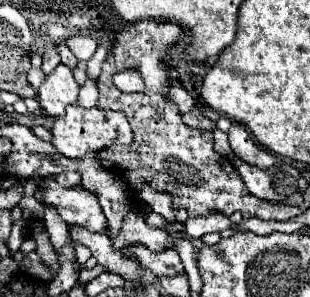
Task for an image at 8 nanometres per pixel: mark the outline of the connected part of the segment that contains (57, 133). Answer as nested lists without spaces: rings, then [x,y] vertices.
[[[79,105],[67,107],[65,115],[55,119],[51,133],[53,133],[51,143],[55,145],[55,149],[61,155],[71,157],[71,159],[81,159],[89,153],[101,151],[101,149],[117,145],[117,143],[129,145],[129,143],[133,143],[133,137],[135,137],[131,123],[129,123],[129,119],[123,111],[111,111],[111,109],[101,109],[101,107],[85,109],[85,107],[79,107]]]

